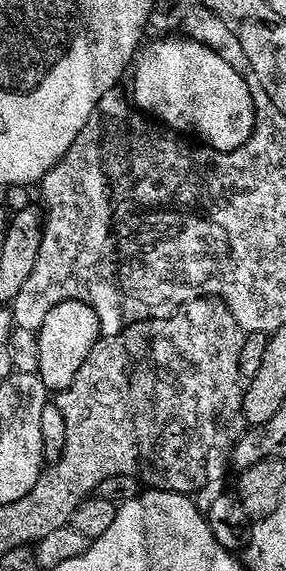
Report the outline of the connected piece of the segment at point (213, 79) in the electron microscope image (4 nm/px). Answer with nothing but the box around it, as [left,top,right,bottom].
[131,35,253,153]

